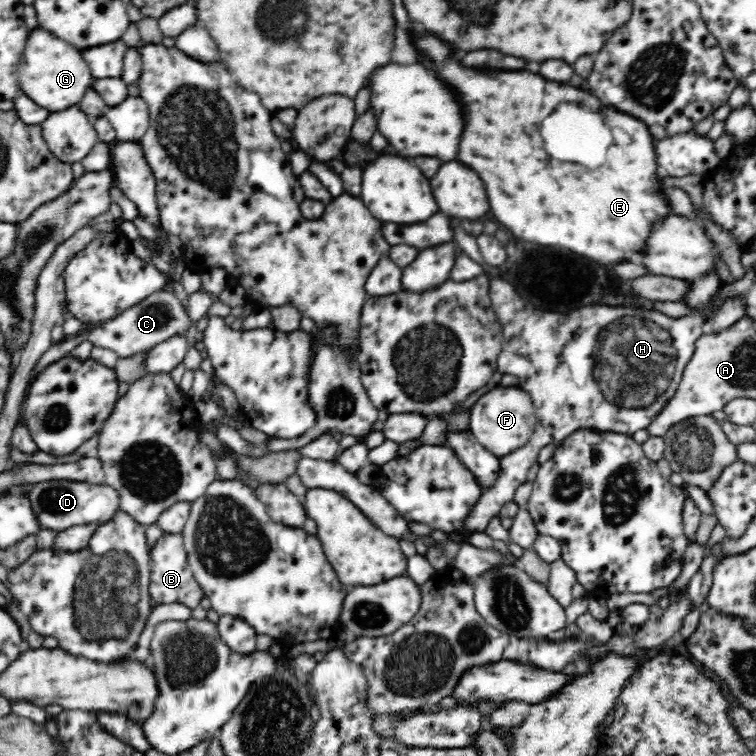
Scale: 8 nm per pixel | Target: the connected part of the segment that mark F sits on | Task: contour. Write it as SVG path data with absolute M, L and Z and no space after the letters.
M498 384L498 388L494 387L494 390L480 396L470 408L468 431L486 450L500 458L524 446L532 436L536 422L534 403L528 392L520 390L518 386L502 388Z

